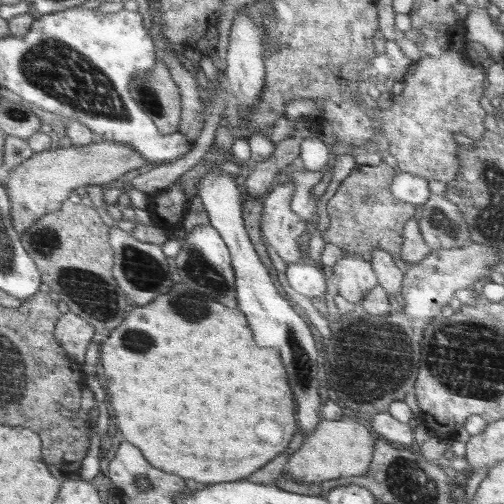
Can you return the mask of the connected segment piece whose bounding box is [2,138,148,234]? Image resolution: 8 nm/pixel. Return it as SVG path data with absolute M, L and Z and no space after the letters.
M100 139L89 145L64 144L62 147L34 153L16 168L9 169L9 177L2 186L6 188L12 204L13 224L18 232L25 233L45 214L60 210L71 193L82 187L109 187L122 182L123 174L147 165L130 145Z

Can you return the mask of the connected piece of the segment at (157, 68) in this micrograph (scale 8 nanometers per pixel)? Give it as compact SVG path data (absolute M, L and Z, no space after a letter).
M158 60L152 71L138 74L138 80L134 80L134 96L138 96L138 104L142 104L142 109L146 108L162 134L169 135L180 131L181 112L184 110L181 91L169 71L169 65L164 61Z

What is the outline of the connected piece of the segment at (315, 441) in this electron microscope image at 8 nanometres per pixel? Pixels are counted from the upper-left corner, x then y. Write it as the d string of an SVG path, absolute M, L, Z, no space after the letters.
M322 420L314 433L310 433L296 454L288 460L284 473L298 482L322 483L341 476L364 476L373 461L374 436L356 420Z

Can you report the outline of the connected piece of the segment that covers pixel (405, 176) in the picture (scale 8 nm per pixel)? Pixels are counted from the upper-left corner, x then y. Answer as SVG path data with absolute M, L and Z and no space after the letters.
M398 172L390 186L394 197L417 207L425 203L431 194L428 180L409 172Z

